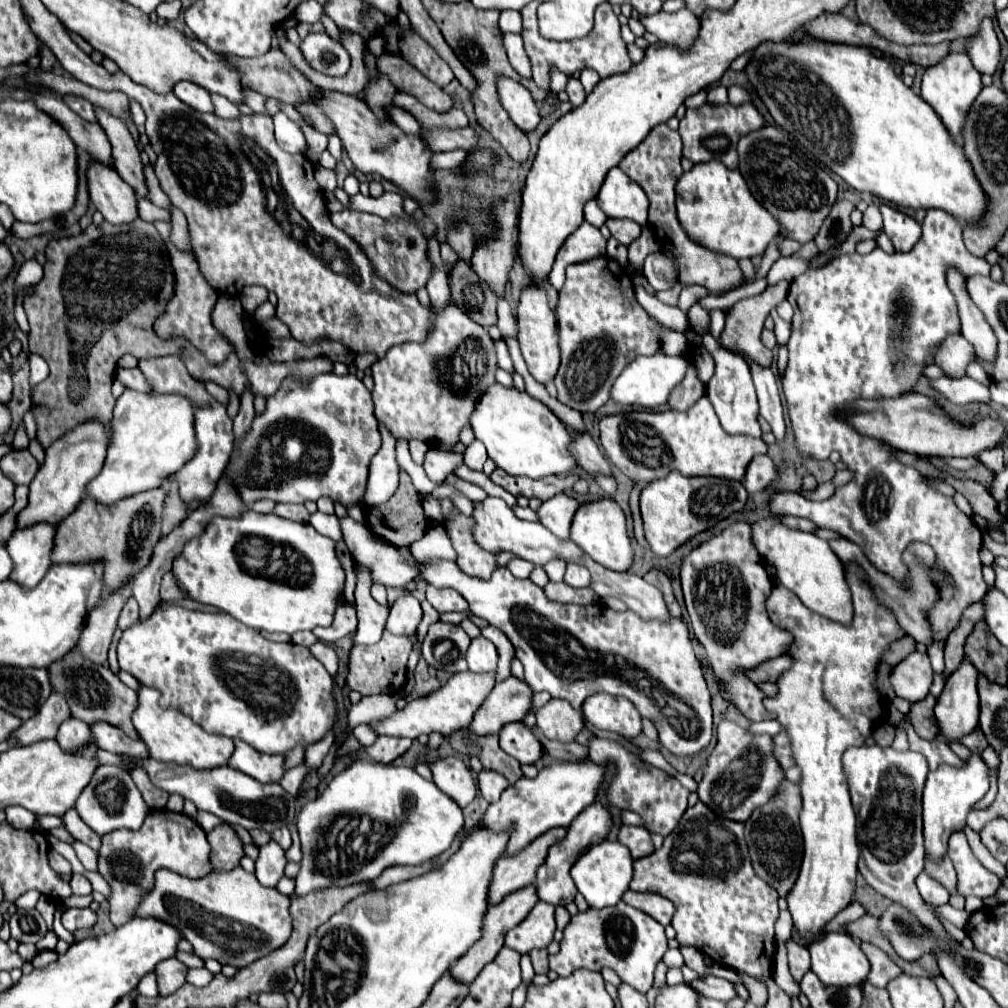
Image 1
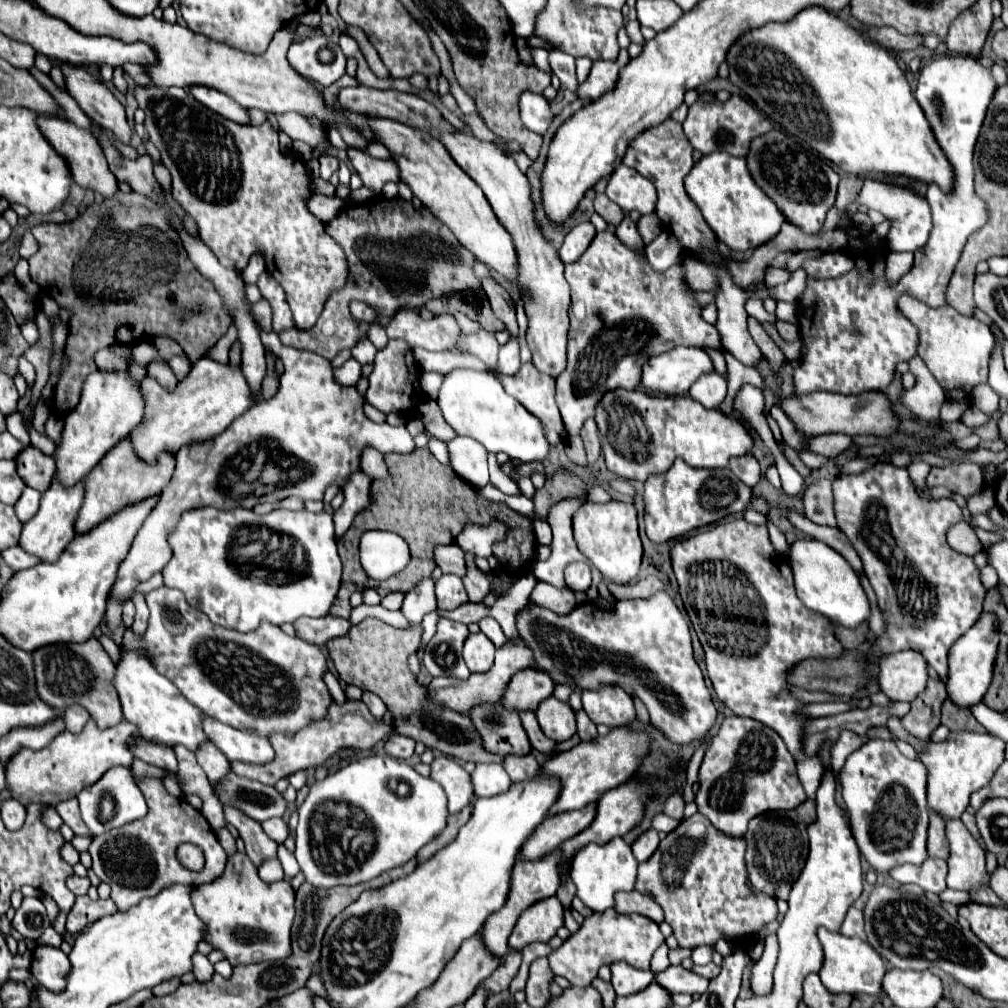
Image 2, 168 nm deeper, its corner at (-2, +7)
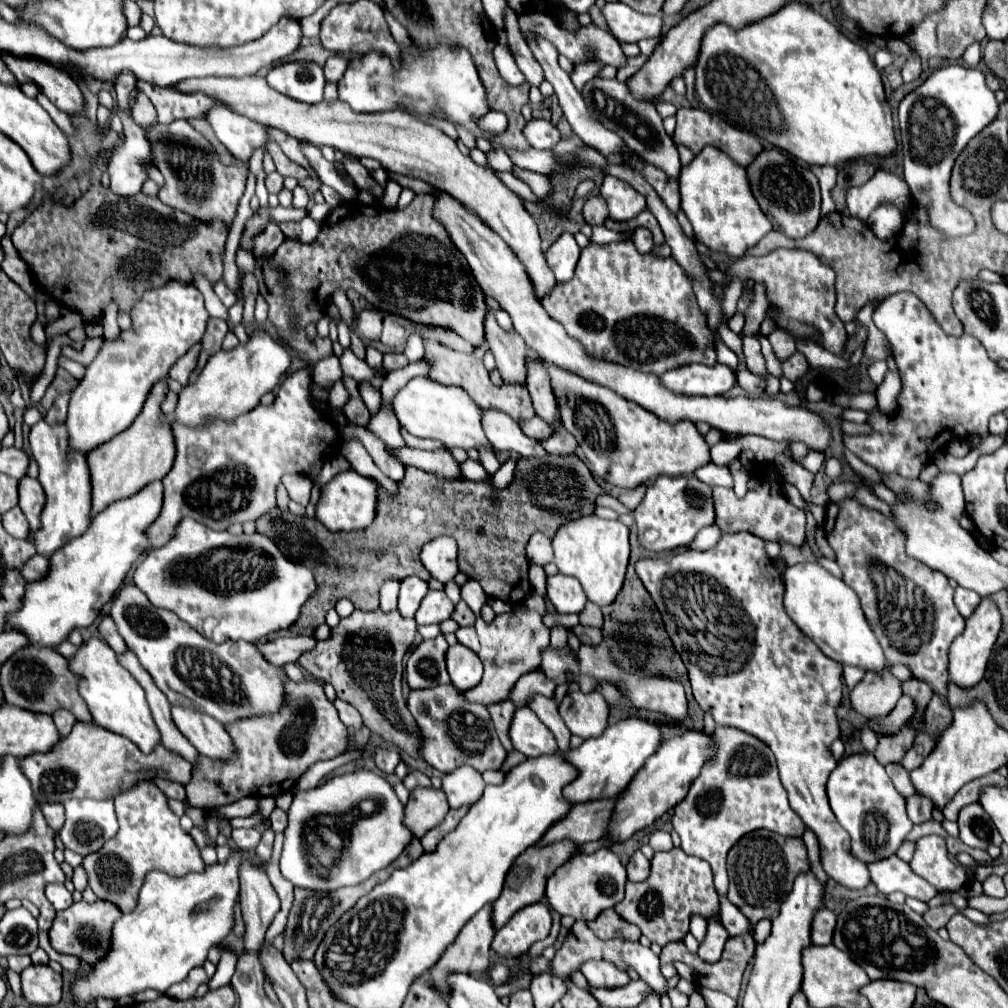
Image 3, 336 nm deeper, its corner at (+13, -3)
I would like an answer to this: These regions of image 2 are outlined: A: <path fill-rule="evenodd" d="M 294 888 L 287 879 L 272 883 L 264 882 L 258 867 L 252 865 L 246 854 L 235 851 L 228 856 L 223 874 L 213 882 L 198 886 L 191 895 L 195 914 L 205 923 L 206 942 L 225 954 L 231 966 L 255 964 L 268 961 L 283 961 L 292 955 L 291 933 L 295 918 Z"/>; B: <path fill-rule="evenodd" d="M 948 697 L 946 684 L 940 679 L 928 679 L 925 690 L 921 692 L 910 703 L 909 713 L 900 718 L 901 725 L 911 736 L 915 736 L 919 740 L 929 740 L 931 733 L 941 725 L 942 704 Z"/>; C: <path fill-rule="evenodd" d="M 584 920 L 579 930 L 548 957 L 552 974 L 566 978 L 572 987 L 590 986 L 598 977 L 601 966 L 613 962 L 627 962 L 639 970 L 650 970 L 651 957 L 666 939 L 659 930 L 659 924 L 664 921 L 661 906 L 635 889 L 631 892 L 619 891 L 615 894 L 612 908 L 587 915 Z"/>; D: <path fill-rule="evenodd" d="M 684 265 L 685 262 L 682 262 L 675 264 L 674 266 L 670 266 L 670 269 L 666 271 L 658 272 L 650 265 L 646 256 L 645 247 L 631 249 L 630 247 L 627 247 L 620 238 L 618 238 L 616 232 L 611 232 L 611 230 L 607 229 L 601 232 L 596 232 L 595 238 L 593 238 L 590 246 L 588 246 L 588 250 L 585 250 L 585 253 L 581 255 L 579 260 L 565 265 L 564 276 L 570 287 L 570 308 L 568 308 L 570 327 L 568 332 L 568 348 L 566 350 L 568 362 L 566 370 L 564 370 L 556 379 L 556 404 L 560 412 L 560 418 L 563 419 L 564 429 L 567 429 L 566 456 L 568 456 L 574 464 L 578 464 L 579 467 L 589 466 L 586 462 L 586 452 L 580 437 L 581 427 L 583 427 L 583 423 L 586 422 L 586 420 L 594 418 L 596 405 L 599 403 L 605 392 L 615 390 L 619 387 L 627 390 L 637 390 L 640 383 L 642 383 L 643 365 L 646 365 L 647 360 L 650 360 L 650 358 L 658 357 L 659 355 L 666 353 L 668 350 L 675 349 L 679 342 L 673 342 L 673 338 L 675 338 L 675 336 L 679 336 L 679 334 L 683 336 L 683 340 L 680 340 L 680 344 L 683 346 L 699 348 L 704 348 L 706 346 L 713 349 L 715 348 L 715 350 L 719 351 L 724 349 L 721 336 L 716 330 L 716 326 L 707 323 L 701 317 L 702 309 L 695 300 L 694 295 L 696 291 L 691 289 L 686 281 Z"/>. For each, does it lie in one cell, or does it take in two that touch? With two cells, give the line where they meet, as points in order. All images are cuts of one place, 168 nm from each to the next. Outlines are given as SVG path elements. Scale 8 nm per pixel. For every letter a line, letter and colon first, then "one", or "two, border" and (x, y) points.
A: one
B: one
C: two, border (613, 907), (613, 910), (617, 913), (639, 913), (658, 925)
D: one

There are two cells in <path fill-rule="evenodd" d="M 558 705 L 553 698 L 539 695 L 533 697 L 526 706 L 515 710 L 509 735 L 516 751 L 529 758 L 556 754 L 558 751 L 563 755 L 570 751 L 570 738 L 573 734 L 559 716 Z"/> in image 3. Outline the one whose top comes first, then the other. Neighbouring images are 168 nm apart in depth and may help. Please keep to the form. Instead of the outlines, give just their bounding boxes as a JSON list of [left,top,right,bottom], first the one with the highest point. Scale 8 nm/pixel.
[[527,695,573,755],[509,705,559,758]]

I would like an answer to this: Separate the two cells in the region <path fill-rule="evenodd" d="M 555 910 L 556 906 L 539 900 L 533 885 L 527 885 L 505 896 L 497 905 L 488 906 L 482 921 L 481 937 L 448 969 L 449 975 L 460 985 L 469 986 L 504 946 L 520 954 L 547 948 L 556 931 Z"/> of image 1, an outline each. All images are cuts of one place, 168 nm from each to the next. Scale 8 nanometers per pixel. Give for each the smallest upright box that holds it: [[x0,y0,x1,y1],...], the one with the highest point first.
[[448,885,539,985],[504,900,556,954]]

